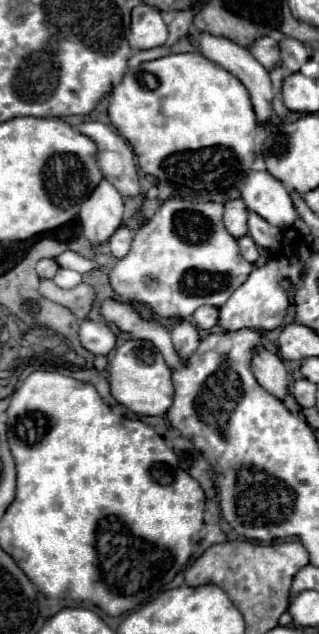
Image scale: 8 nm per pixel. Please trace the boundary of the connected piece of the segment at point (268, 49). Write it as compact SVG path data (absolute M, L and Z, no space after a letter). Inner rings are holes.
M269 36L257 38L257 40L249 46L249 52L251 52L267 70L271 70L273 66L279 64L277 40L273 40L273 38L269 38Z

